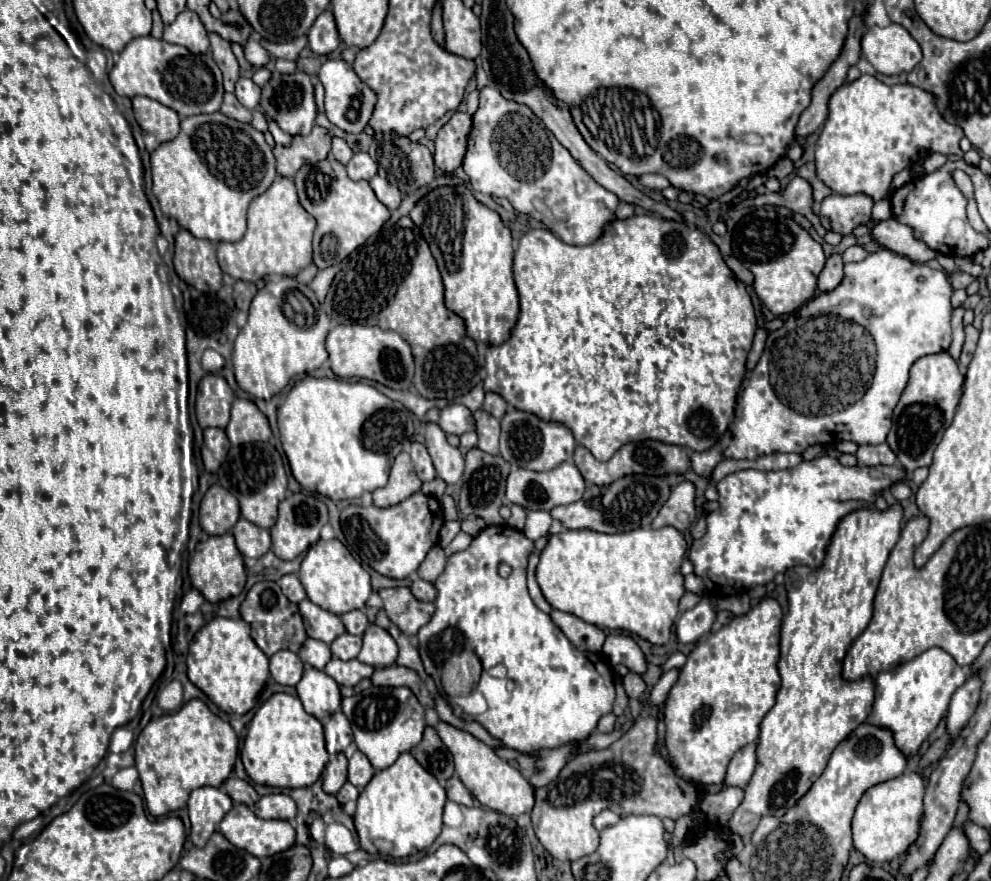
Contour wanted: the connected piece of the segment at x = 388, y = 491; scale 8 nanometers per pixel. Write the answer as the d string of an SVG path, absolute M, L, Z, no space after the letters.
M401 452L391 466L387 486L373 492L373 502L377 508L389 508L401 504L419 490L421 490L421 480L413 472L409 454Z

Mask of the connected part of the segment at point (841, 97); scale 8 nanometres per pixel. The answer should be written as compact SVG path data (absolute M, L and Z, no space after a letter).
M863 74L859 80L843 84L829 100L829 116L815 144L817 178L837 194L867 194L883 200L895 174L917 164L921 156L931 152L961 156L961 138L963 130L939 116L929 92L911 84L887 86L875 76Z

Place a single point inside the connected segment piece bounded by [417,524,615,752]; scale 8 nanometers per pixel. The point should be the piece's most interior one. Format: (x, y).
(553, 695)

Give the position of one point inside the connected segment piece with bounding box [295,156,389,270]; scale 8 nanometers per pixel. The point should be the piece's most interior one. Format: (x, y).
(347, 213)

